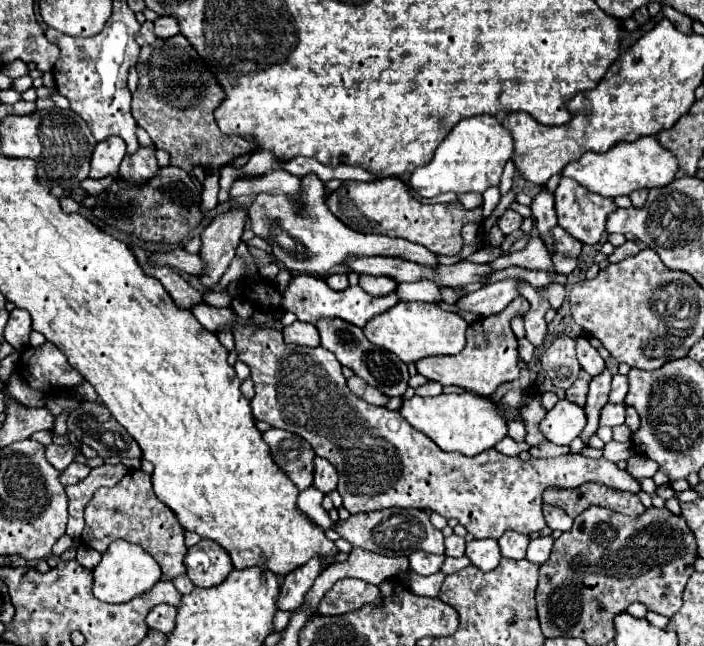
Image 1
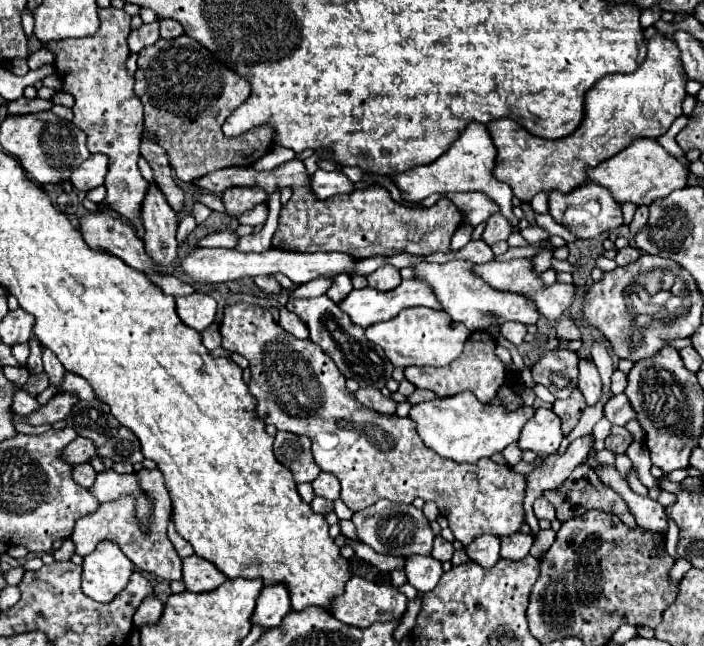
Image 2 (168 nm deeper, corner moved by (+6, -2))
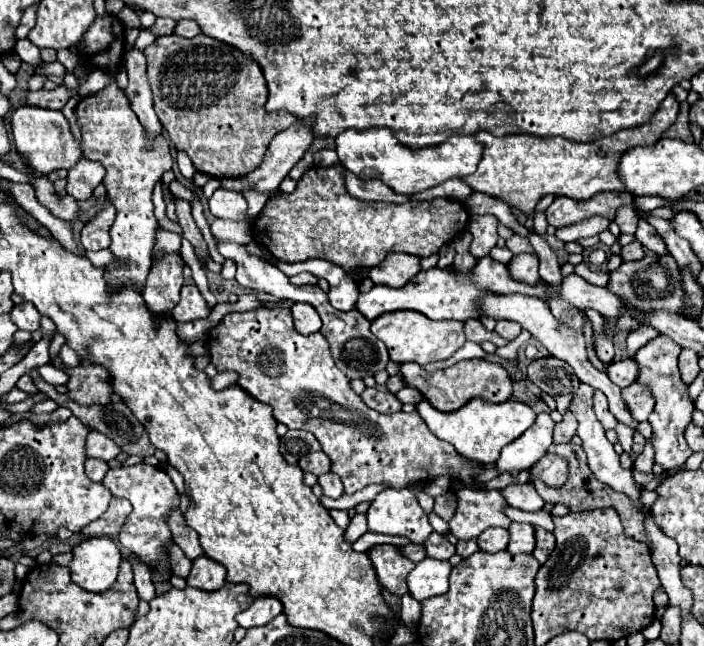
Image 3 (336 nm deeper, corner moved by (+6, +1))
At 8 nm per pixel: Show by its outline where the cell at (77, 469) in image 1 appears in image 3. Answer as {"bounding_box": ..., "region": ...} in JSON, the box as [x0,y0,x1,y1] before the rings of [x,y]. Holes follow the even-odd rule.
{"bounding_box":[85,459,109,481],"region":[[[87,459],[85,461],[85,473],[91,481],[101,481],[105,477],[107,469],[109,469],[107,463],[101,461],[101,459]]]}

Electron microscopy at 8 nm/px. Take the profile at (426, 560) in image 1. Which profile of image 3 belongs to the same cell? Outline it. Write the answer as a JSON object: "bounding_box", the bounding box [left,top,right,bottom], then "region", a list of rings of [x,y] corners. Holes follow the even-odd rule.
{"bounding_box":[407,557,451,601],"region":[[[425,557],[415,565],[415,569],[407,575],[407,585],[409,593],[417,599],[423,601],[427,597],[435,597],[447,591],[449,587],[449,573],[451,565],[449,561],[437,561]]]}

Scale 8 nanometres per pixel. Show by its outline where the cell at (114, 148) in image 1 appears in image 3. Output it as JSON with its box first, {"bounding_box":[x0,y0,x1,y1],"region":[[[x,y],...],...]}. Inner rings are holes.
{"bounding_box":[67,159,105,201],"region":[[[79,159],[67,175],[67,193],[77,201],[85,201],[93,195],[93,189],[103,181],[105,169],[91,159]]]}

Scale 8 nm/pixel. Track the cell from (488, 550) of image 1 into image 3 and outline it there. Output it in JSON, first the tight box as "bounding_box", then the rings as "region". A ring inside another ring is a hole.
{"bounding_box":[477,527,509,553],"region":[[[489,527],[477,537],[477,545],[485,553],[497,553],[509,543],[509,531],[501,527]]]}

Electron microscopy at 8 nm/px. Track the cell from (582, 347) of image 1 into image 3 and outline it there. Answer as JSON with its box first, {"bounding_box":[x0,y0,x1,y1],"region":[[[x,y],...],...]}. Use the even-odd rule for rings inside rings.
{"bounding_box":[593,391,617,429],"region":[[[595,391],[595,395],[593,395],[593,403],[595,403],[595,415],[597,415],[597,419],[601,421],[601,425],[603,425],[605,429],[613,429],[615,423],[617,423],[617,419],[613,419],[613,415],[611,415],[609,409],[607,409],[605,393]]]}

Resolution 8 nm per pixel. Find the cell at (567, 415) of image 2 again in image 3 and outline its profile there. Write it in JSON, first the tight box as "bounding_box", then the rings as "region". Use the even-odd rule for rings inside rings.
{"bounding_box":[553,411,577,443],"region":[[[567,411],[567,413],[563,415],[563,421],[559,421],[559,423],[555,425],[553,441],[555,441],[555,443],[569,443],[571,437],[575,435],[575,429],[577,429],[577,421],[575,421],[573,413]]]}

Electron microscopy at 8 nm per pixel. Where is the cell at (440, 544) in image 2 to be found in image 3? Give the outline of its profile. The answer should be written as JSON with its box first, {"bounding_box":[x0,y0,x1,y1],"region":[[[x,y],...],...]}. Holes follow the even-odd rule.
{"bounding_box":[425,531,455,561],"region":[[[435,531],[425,541],[425,549],[427,549],[429,557],[441,559],[441,561],[447,561],[451,555],[455,555],[455,545],[451,545],[445,535],[435,533]]]}

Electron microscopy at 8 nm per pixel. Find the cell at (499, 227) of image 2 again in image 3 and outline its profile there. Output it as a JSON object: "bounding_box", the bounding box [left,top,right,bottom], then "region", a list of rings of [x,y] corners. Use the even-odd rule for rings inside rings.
{"bounding_box":[469,215,499,257],"region":[[[471,215],[469,231],[473,235],[473,243],[469,251],[475,257],[485,257],[491,247],[495,247],[499,235],[497,235],[499,221],[495,215]]]}

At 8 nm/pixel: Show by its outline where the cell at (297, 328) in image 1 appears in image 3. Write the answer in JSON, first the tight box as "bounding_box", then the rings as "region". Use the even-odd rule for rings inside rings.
{"bounding_box":[291,303,321,335],"region":[[[293,303],[291,317],[295,323],[295,331],[299,331],[301,335],[311,335],[321,329],[321,319],[309,303]]]}

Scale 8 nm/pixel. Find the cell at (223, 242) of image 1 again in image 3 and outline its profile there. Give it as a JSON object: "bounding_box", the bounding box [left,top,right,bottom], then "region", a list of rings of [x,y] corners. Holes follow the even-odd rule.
{"bounding_box":[221,123,313,193],"region":[[[293,123],[289,129],[277,133],[277,137],[271,141],[261,165],[247,173],[245,177],[231,177],[231,179],[221,179],[221,189],[237,191],[237,193],[247,193],[247,191],[257,191],[257,193],[275,193],[279,189],[279,183],[287,177],[291,167],[303,157],[303,153],[309,149],[313,143],[313,135],[309,131],[309,123]]]}

